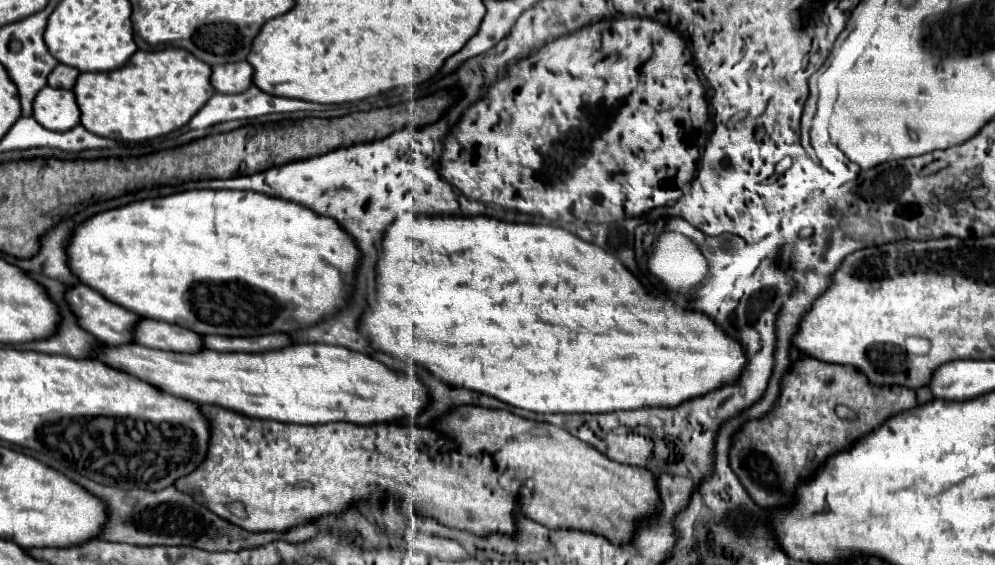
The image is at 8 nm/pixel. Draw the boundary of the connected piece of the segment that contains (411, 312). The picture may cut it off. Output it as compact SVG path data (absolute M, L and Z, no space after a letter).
M404 214L396 218L388 232L380 242L380 262L378 262L378 276L376 276L376 290L374 302L370 312L364 314L360 322L360 332L370 338L376 350L386 352L394 358L410 358L412 362L428 368L436 378L452 384L464 386L468 390L476 390L488 396L494 396L510 406L524 408L530 412L540 414L602 414L602 412L616 412L616 410L636 410L646 406L670 408L680 406L682 402L706 396L708 392L722 388L724 384L736 384L736 378L744 372L748 364L748 356L742 344L728 336L706 312L686 310L678 306L670 298L656 298L652 296L642 282L610 252L604 248L580 240L576 234L568 232L575 225L586 222L557 222L557 226L550 224L516 224L516 222L502 222L488 216L416 216Z

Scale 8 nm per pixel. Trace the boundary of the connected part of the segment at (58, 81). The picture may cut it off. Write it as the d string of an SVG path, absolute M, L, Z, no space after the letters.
M58 64L54 70L52 70L52 74L48 76L48 84L52 86L52 88L74 88L74 84L76 84L76 78L78 78L78 70L76 68L72 68L72 66L66 66L66 64Z

